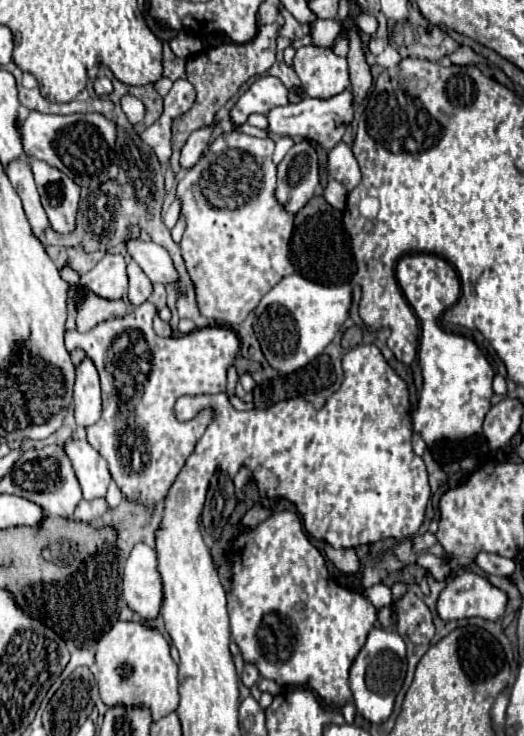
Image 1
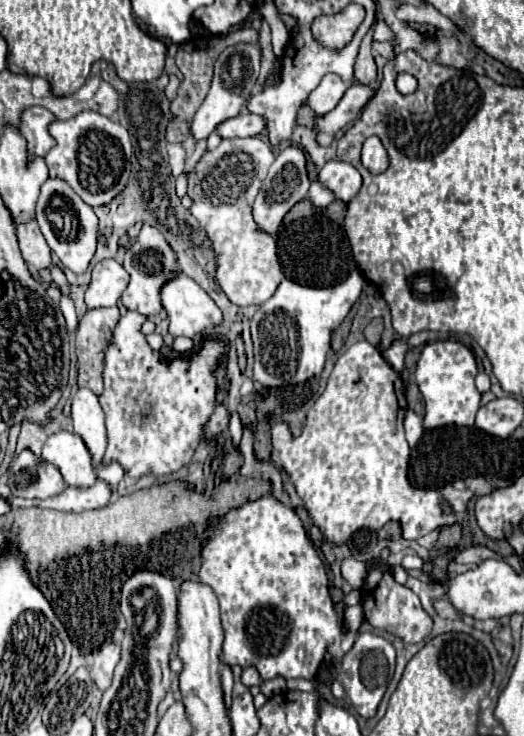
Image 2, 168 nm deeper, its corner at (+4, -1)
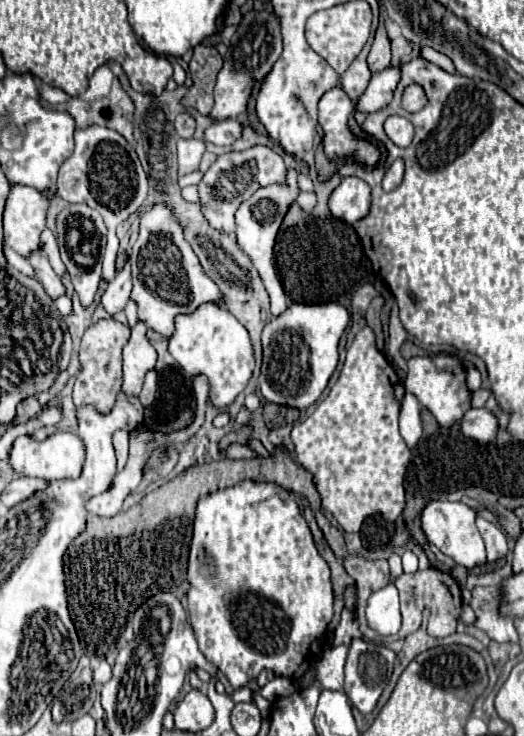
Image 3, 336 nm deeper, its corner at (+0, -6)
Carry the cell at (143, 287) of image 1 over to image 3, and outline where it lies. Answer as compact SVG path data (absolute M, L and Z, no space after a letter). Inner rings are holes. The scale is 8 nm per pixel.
M158 204L140 218L140 236L130 254L132 264L132 300L138 304L138 318L148 328L170 338L174 332L174 316L188 314L202 302L218 302L222 296L218 286L204 274L196 254L182 236L182 226L174 220L168 206Z

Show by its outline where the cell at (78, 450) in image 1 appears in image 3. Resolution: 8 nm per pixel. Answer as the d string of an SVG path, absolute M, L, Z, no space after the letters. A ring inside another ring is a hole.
M54 434L42 442L32 440L28 436L20 436L14 440L10 464L16 472L24 476L38 476L46 480L74 480L82 474L84 444L76 434Z

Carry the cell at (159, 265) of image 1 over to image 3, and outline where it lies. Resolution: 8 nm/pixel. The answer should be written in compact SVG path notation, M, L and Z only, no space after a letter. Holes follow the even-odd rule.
M202 304L202 308L196 308L190 314L176 316L176 330L174 330L174 336L170 336L168 352L178 360L178 364L184 368L184 372L188 376L198 374L198 372L206 374L208 382L210 382L212 402L216 406L224 406L224 408L230 402L234 402L234 398L244 390L244 386L248 384L252 370L254 370L254 352L252 352L252 344L250 344L250 336L246 332L246 328L220 304Z

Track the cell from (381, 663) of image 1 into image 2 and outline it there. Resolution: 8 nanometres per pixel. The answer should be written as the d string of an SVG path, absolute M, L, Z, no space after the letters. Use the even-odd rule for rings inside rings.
M358 633L354 647L342 657L340 669L342 669L342 685L344 691L352 703L352 707L362 715L362 717L374 717L378 703L386 691L388 681L394 675L394 647L390 645L390 641L386 641L384 637L378 637L374 633Z

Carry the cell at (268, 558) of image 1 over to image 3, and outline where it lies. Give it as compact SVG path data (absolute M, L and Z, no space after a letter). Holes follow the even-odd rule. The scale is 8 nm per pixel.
M244 480L232 488L224 488L218 490L214 494L208 494L206 498L202 498L196 506L196 520L194 520L194 536L192 536L192 546L190 546L190 556L188 556L188 580L190 580L190 590L188 590L188 614L190 614L190 622L198 640L198 646L202 650L202 654L208 658L208 662L216 664L222 674L230 680L230 684L234 688L242 688L246 686L250 680L254 680L260 670L272 670L276 676L286 676L292 680L300 680L304 676L304 672L316 662L316 658L320 656L322 650L322 642L324 642L324 634L326 628L332 620L334 614L334 592L332 592L332 582L330 582L330 568L328 564L322 560L322 556L318 554L310 528L304 520L304 516L300 514L298 504L294 502L294 498L280 486L270 484L270 482L250 482Z

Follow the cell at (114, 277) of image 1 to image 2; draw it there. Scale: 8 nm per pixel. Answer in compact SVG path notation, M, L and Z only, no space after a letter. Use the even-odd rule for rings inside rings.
M106 259L92 269L92 283L86 291L86 305L94 307L114 307L128 285L128 275L124 267L114 261Z

